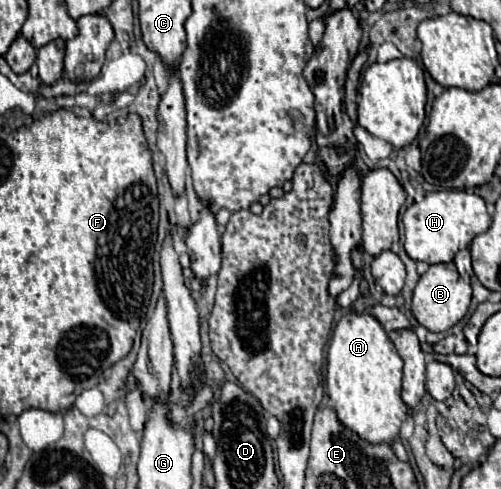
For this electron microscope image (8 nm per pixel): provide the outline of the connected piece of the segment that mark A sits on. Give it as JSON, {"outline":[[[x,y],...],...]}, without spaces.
{"outline":[[[348,311],[336,323],[336,327],[332,331],[330,345],[328,345],[328,355],[326,355],[328,397],[334,401],[334,409],[338,413],[338,419],[370,443],[392,443],[394,439],[398,439],[400,425],[408,419],[408,409],[400,397],[402,365],[404,363],[402,363],[394,343],[390,341],[388,333],[384,331],[384,327],[380,325],[380,321],[374,315]]]}

